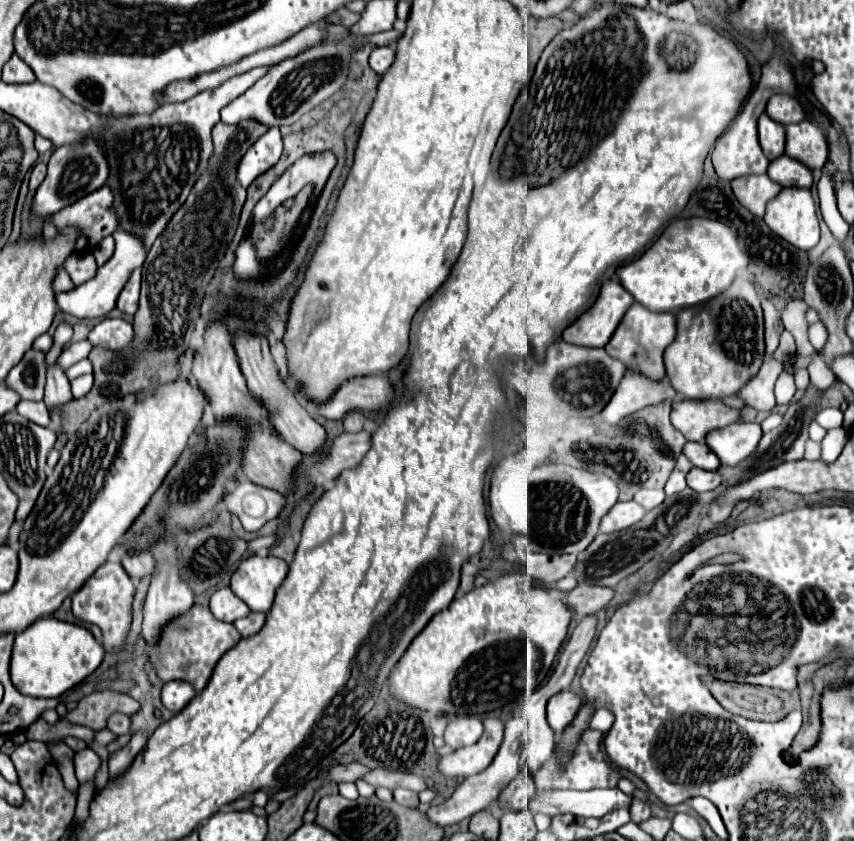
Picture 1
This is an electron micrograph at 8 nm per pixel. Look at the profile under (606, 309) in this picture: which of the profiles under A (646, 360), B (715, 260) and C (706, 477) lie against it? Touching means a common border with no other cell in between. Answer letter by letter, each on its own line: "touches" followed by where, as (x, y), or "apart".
A: touches (619, 323)
B: touches (625, 288)
C: apart

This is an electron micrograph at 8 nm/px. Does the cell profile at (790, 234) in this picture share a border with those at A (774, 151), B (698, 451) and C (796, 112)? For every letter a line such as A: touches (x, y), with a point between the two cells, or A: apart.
A: apart
B: apart
C: apart

